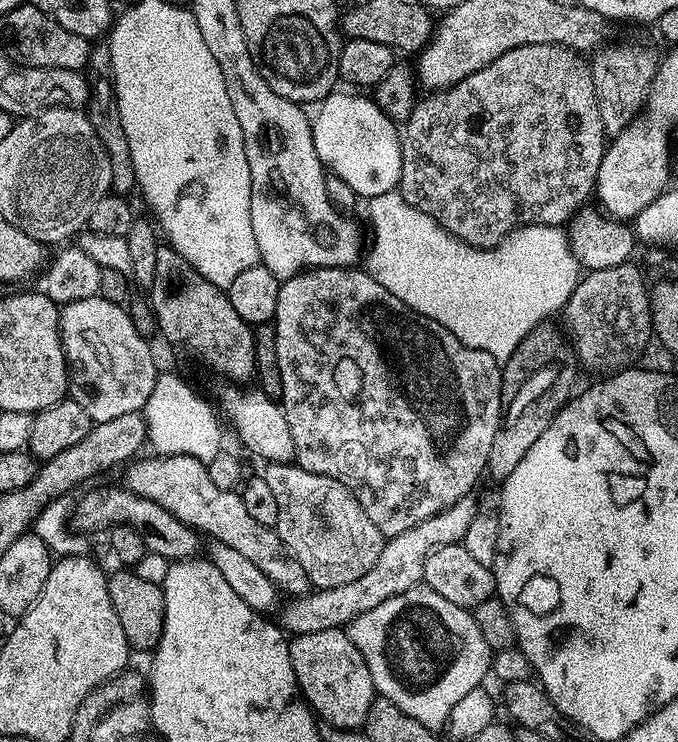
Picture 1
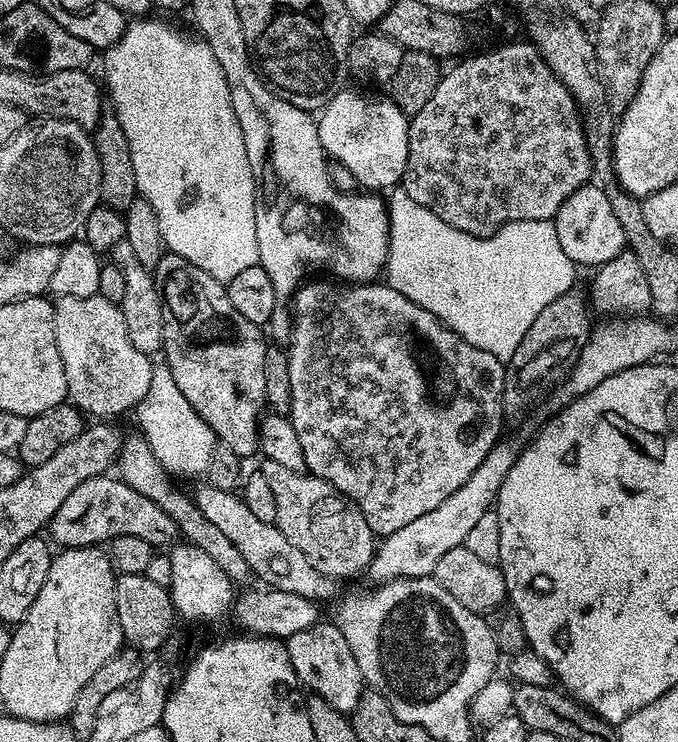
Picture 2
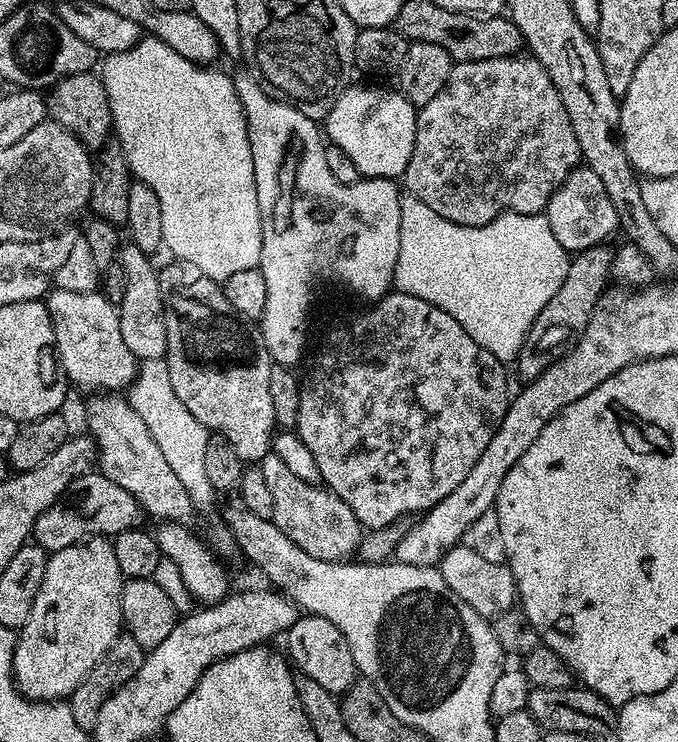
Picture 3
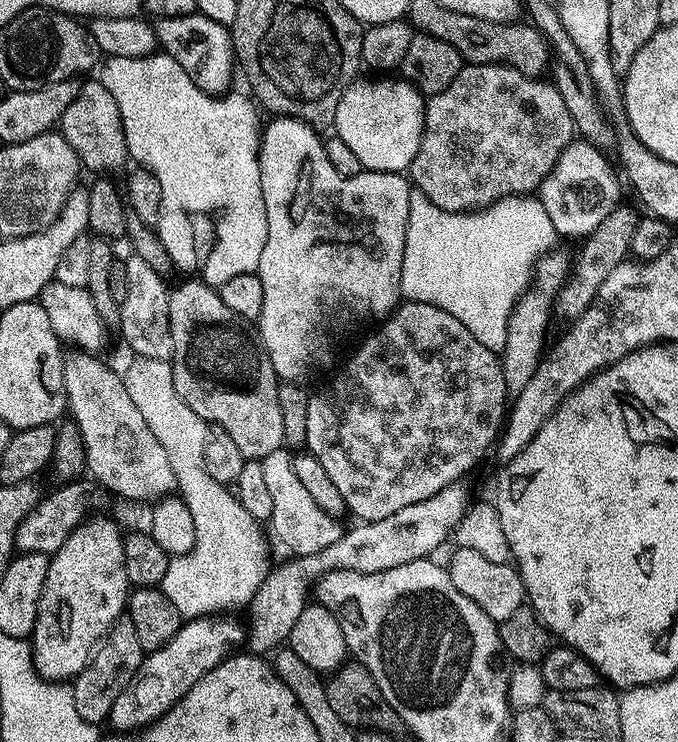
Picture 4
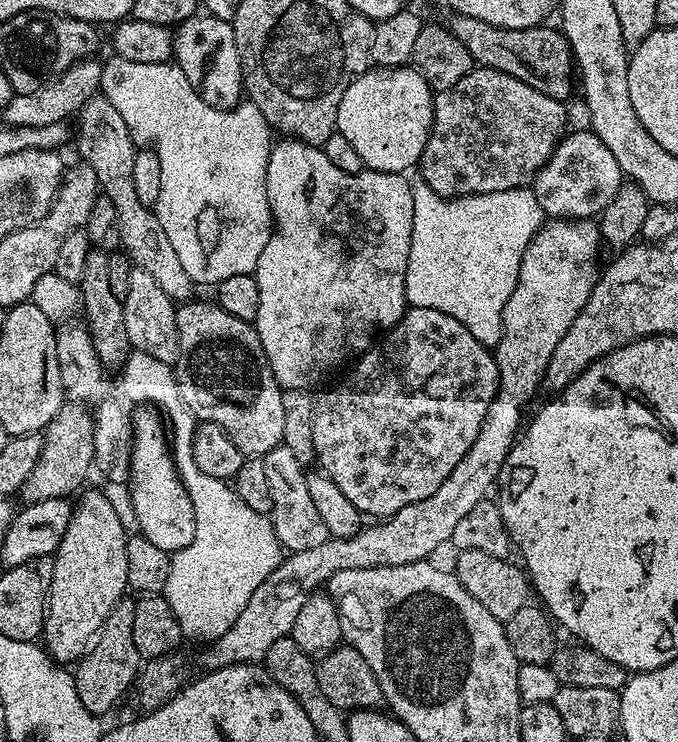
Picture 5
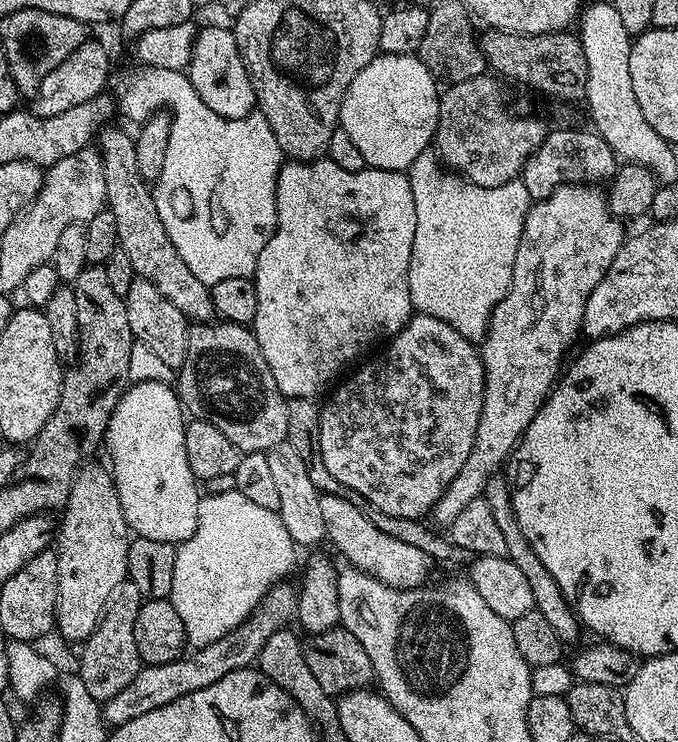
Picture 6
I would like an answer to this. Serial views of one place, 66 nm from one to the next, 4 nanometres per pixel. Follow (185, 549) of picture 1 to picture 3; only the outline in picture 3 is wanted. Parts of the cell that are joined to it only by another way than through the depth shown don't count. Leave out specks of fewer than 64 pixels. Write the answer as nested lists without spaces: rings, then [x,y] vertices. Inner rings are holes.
[[[99,470],[84,472],[70,482],[54,506],[50,506],[34,522],[31,539],[51,554],[58,550],[66,550],[70,546],[88,539],[89,536],[114,538],[122,534],[122,530],[141,527],[142,509],[136,499],[122,486],[110,482]]]

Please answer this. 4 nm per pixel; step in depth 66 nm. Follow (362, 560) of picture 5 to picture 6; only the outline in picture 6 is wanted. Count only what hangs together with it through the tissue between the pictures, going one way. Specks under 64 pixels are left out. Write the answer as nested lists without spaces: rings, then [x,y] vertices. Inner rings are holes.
[[[588,182],[563,184],[545,200],[537,200],[529,207],[508,293],[498,306],[494,306],[492,317],[488,320],[488,333],[478,348],[480,361],[484,364],[484,401],[472,453],[466,462],[462,462],[462,470],[458,470],[454,482],[450,482],[430,513],[431,519],[444,526],[451,526],[465,506],[483,497],[488,481],[501,471],[503,464],[505,467],[506,461],[516,451],[524,431],[530,422],[534,422],[534,414],[538,414],[561,375],[564,352],[570,351],[576,335],[581,335],[586,302],[590,294],[594,294],[594,286],[602,282],[606,270],[610,270],[610,262],[625,242],[625,225],[608,211],[607,195],[596,188],[599,187]],[[277,582],[272,589],[260,599],[260,604],[230,634],[218,638],[218,642],[210,642],[210,646],[189,651],[179,656],[174,662],[165,664],[149,664],[141,667],[139,674],[132,679],[114,698],[103,701],[103,719],[105,725],[115,726],[130,722],[130,718],[138,718],[138,714],[146,714],[158,706],[166,706],[166,702],[174,702],[174,698],[182,698],[194,694],[194,690],[202,690],[202,686],[214,686],[218,678],[226,678],[234,670],[255,665],[260,659],[262,646],[278,630],[289,627],[296,610],[297,589],[288,582]]]

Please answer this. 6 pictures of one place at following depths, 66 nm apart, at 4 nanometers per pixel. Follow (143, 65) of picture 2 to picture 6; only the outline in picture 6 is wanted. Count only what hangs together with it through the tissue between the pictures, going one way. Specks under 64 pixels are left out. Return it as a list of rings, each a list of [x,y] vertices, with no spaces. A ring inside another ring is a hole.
[[[146,67],[139,71],[122,77],[115,95],[121,113],[167,110],[172,117],[166,162],[162,174],[154,181],[154,195],[158,218],[162,218],[174,250],[182,254],[182,262],[190,266],[194,278],[209,286],[226,278],[255,277],[258,254],[262,254],[262,246],[270,242],[276,229],[276,183],[282,171],[282,153],[270,122],[258,110],[244,118],[219,117],[202,102],[184,72]]]

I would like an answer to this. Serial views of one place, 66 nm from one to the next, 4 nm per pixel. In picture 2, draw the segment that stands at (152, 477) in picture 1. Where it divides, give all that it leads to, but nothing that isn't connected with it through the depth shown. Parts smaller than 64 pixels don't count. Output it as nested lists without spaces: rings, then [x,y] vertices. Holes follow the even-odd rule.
[[[205,483],[203,487],[197,490],[196,496],[194,495],[194,503],[198,510],[206,518],[210,518],[212,525],[218,526],[218,530],[222,530],[222,534],[226,534],[230,542],[234,542],[238,554],[246,558],[249,573],[253,577],[257,576],[261,585],[286,590],[290,594],[302,594],[311,600],[324,602],[332,592],[333,581],[322,576],[318,570],[314,570],[306,554],[302,554],[298,546],[291,544],[286,534],[282,534],[275,524],[267,524],[254,518],[254,513],[246,507],[246,502],[236,492],[218,490],[210,483]]]

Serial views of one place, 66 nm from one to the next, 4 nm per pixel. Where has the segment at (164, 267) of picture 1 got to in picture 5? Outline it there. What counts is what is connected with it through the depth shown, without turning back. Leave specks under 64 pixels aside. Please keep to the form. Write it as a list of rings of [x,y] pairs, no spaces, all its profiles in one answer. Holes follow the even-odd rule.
[[[199,298],[181,303],[176,310],[176,329],[180,349],[174,371],[176,388],[184,404],[200,422],[214,422],[226,430],[230,442],[238,446],[245,458],[263,458],[282,444],[282,389],[270,370],[270,362],[262,350],[255,327],[234,314],[226,314],[216,303],[203,304]]]

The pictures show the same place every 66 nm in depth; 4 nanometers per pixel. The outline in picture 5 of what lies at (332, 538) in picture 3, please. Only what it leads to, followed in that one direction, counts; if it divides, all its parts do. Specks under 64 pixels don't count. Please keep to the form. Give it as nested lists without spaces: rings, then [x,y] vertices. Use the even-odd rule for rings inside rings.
[[[283,446],[270,450],[263,456],[266,466],[266,478],[270,481],[270,494],[274,498],[274,506],[270,513],[272,529],[281,549],[289,553],[298,550],[310,550],[310,546],[322,546],[330,537],[326,530],[326,522],[322,522],[322,514],[314,506],[310,499],[310,490],[306,490],[306,468],[305,465],[290,454]]]

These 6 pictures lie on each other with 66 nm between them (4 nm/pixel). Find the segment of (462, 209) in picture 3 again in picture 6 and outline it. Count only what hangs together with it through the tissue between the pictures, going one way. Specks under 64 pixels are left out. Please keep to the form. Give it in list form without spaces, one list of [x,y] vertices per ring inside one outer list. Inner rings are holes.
[[[485,74],[463,80],[457,84],[448,84],[440,94],[440,113],[436,127],[435,151],[445,169],[457,176],[464,177],[471,184],[493,188],[517,179],[523,173],[528,159],[542,146],[550,128],[536,116],[519,116],[508,109],[508,96],[504,93],[505,85],[495,75]]]

